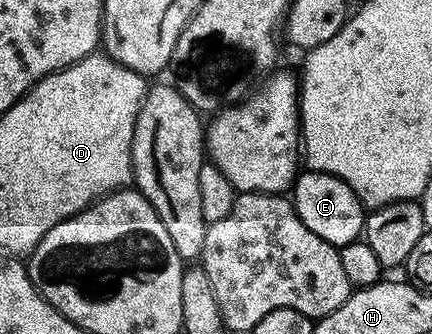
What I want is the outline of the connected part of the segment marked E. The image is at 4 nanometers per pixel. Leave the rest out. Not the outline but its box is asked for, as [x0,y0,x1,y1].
[292,171,367,249]

